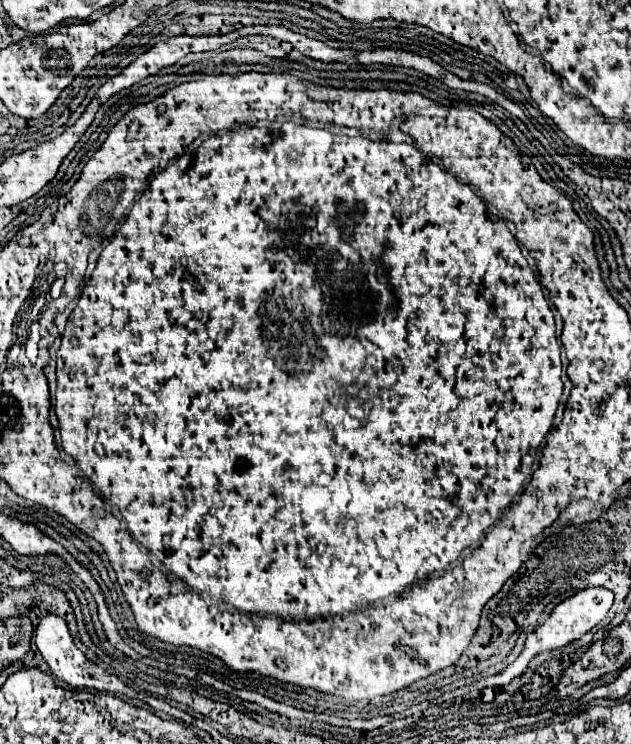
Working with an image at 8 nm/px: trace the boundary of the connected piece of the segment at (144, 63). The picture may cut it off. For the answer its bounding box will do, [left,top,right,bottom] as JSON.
[96,30,236,107]

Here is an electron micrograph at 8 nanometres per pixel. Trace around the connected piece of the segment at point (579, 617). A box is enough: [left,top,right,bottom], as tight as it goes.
[482,586,614,687]

